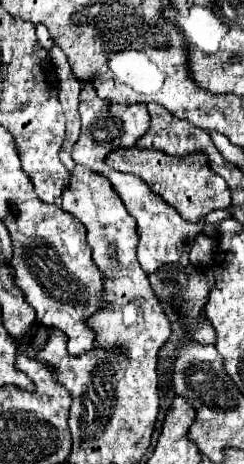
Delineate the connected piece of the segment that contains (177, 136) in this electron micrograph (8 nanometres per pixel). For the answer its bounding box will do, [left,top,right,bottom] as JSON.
[137,103,227,173]

